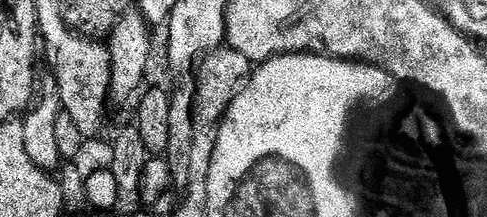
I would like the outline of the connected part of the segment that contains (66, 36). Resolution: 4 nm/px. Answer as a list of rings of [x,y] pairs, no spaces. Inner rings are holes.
[[[63,20],[48,21],[42,25],[42,37],[49,41],[52,65],[56,68],[55,92],[60,94],[60,107],[70,115],[74,125],[85,138],[90,139],[104,125],[104,97],[109,96],[112,69],[108,65],[108,50],[91,36],[74,35]]]

